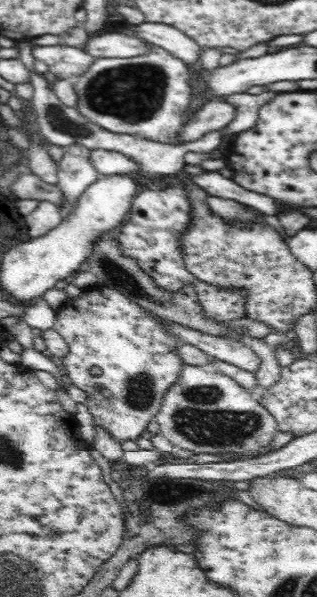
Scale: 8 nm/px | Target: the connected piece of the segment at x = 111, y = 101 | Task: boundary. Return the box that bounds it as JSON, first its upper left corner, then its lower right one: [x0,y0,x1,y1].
[75,20,195,144]

